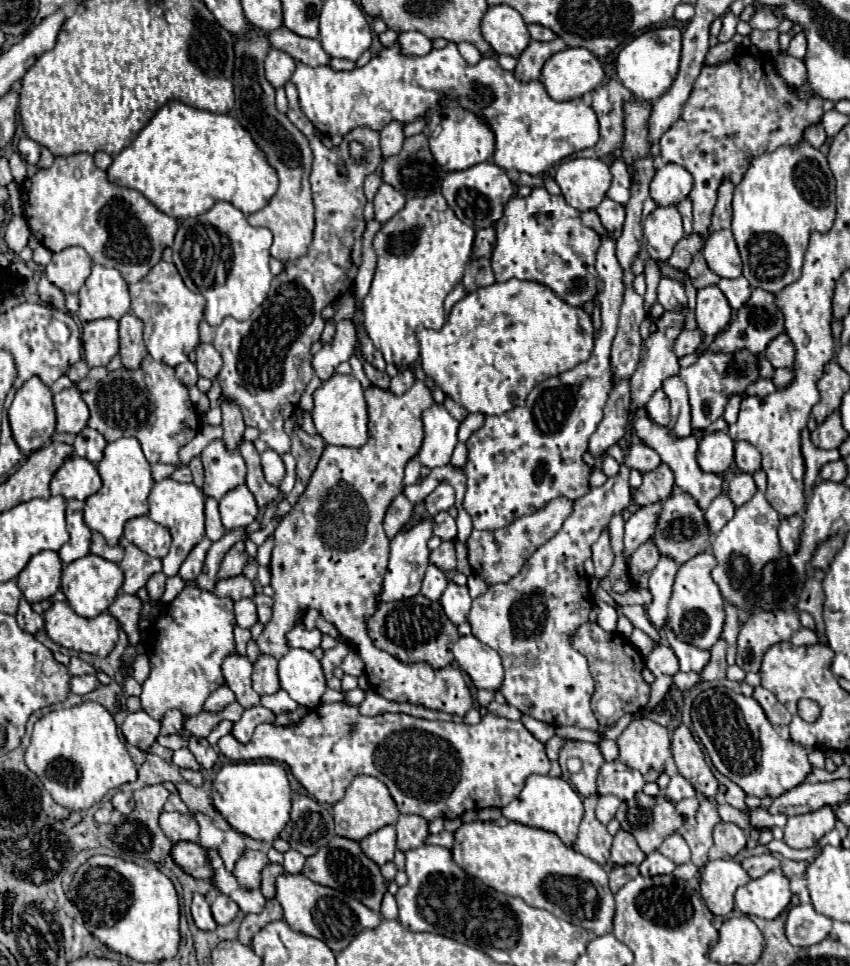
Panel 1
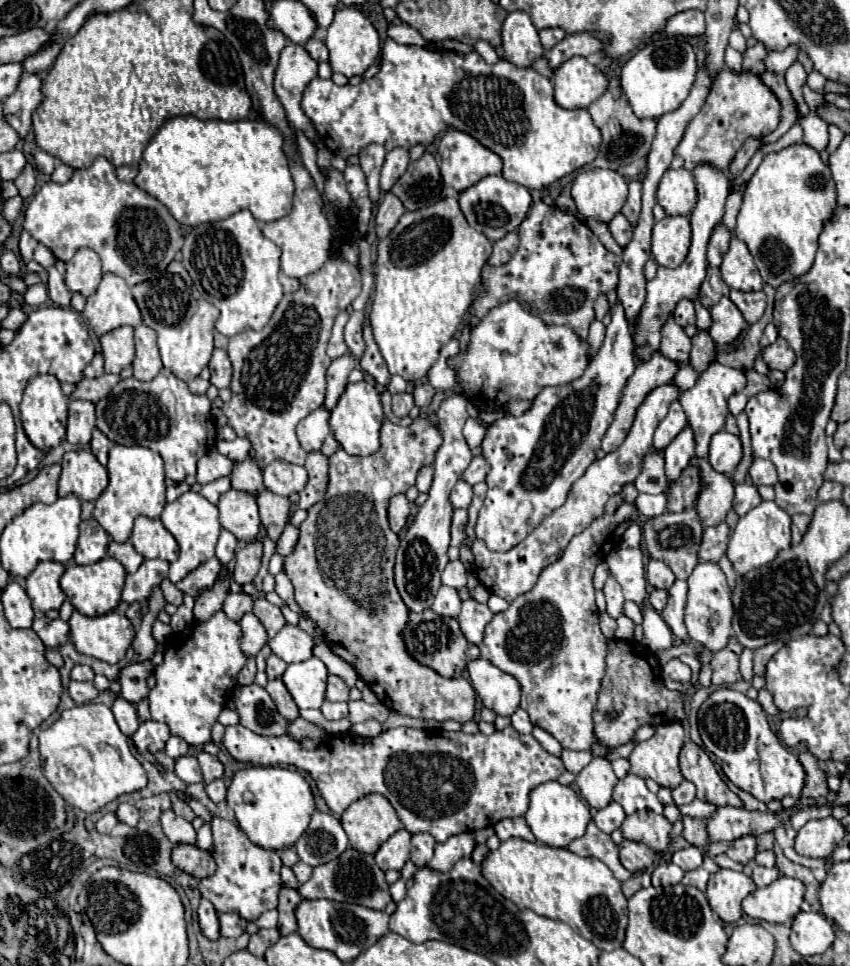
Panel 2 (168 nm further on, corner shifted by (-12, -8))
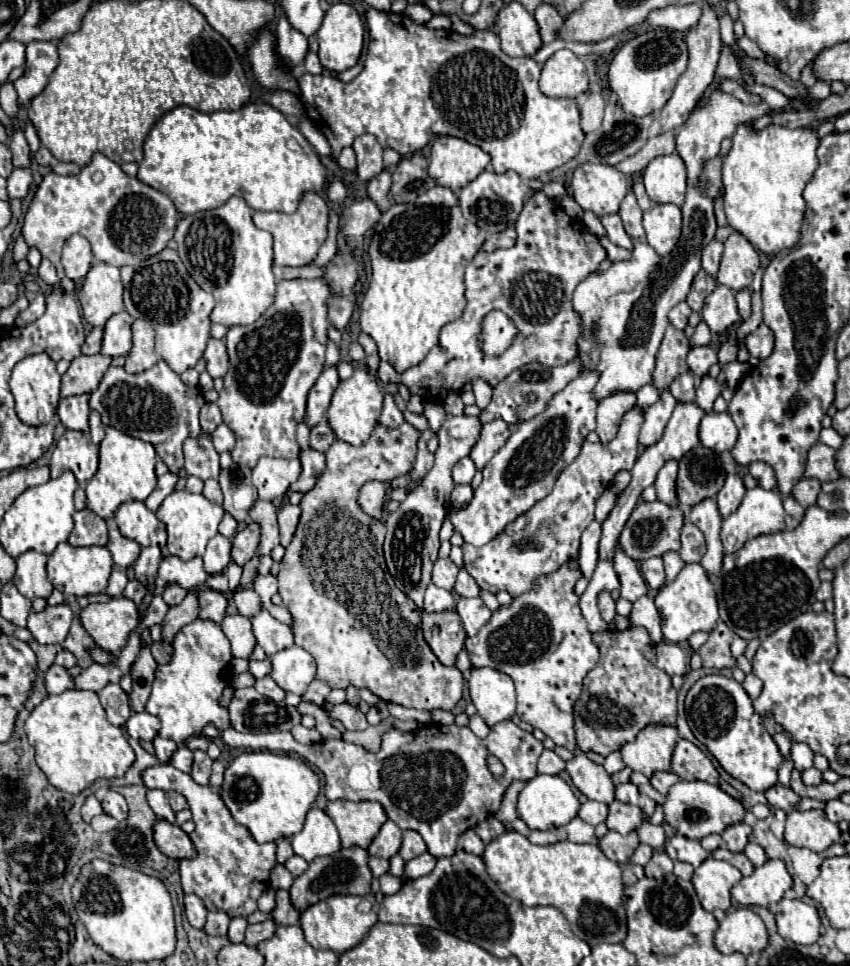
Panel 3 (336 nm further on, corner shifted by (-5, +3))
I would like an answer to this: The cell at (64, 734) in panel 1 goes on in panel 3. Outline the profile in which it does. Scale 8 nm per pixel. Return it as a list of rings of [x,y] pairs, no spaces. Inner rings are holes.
[[[63,691],[61,695],[49,695],[37,705],[25,721],[25,733],[35,749],[35,761],[47,775],[49,783],[65,793],[81,793],[97,779],[123,777],[135,761],[135,753],[129,747],[123,731],[113,727],[93,691]]]

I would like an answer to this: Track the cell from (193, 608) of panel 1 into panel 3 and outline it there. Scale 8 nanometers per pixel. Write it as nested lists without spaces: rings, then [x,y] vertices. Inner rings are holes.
[[[195,619],[175,635],[171,647],[171,661],[159,665],[155,671],[153,691],[145,709],[161,719],[159,735],[173,739],[175,743],[183,743],[189,737],[199,735],[207,723],[213,723],[219,731],[223,731],[229,725],[229,713],[227,709],[219,707],[217,699],[227,685],[227,681],[221,681],[221,677],[223,671],[227,671],[233,655],[221,625],[215,621]]]

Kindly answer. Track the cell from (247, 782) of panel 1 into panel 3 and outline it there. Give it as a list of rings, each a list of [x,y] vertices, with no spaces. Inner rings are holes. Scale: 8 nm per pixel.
[[[251,751],[235,757],[225,769],[225,783],[221,785],[223,803],[233,819],[249,829],[257,843],[269,843],[299,833],[317,793],[319,779],[301,759],[275,755],[271,751]]]

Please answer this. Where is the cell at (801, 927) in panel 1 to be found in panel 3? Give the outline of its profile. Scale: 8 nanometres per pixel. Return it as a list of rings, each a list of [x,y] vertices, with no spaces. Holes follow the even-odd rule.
[[[781,899],[775,919],[779,935],[797,945],[813,945],[821,935],[821,919],[817,907],[799,899]]]

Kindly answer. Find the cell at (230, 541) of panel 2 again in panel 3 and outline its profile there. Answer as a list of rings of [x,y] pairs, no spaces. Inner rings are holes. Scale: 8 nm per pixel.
[[[215,535],[209,543],[207,543],[207,551],[203,553],[203,565],[207,573],[217,573],[223,571],[227,567],[227,563],[231,561],[229,557],[231,551],[231,541],[223,535]]]

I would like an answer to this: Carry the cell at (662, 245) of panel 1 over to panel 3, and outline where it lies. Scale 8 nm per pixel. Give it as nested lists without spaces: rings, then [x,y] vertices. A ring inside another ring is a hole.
[[[671,203],[653,205],[653,209],[643,213],[643,227],[647,233],[647,243],[659,255],[667,255],[681,237],[681,209]]]

